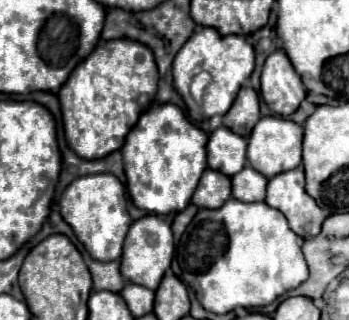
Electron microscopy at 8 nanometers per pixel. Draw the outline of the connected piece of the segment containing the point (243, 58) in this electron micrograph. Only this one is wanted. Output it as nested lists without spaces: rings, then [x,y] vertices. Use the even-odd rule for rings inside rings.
[[[198,27],[194,31],[194,35],[184,43],[184,47],[174,57],[174,67],[172,67],[174,87],[182,95],[184,103],[188,105],[190,117],[196,121],[210,119],[212,115],[224,115],[230,109],[230,105],[234,103],[238,89],[252,75],[252,71],[254,71],[254,47],[248,43],[248,39],[242,35],[222,37],[216,29],[210,29],[210,27]],[[200,71],[208,71],[212,75],[212,83],[206,89],[202,103],[196,103],[190,97],[188,87],[190,87],[192,77],[198,75]]]

